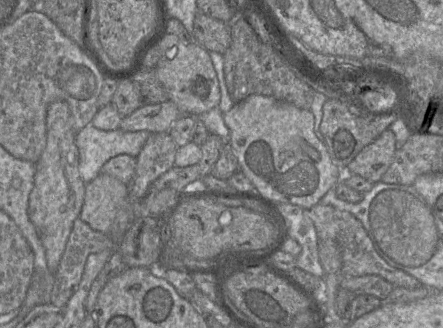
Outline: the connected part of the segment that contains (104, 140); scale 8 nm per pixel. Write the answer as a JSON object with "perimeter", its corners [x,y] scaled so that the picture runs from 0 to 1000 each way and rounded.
{"perimeter":[[[208,378],[172,405],[169,439],[178,460],[178,527],[192,561],[226,527],[251,482],[284,470],[307,482],[341,412],[336,399],[235,399]]]}

